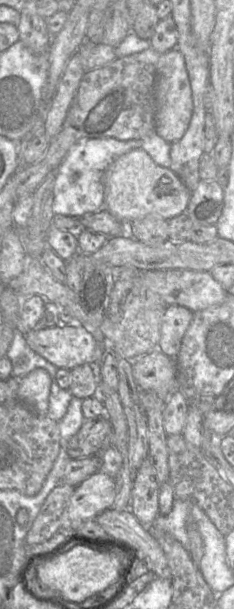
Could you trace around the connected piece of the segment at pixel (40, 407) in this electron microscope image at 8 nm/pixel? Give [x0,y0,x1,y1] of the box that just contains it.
[17,368,51,415]

